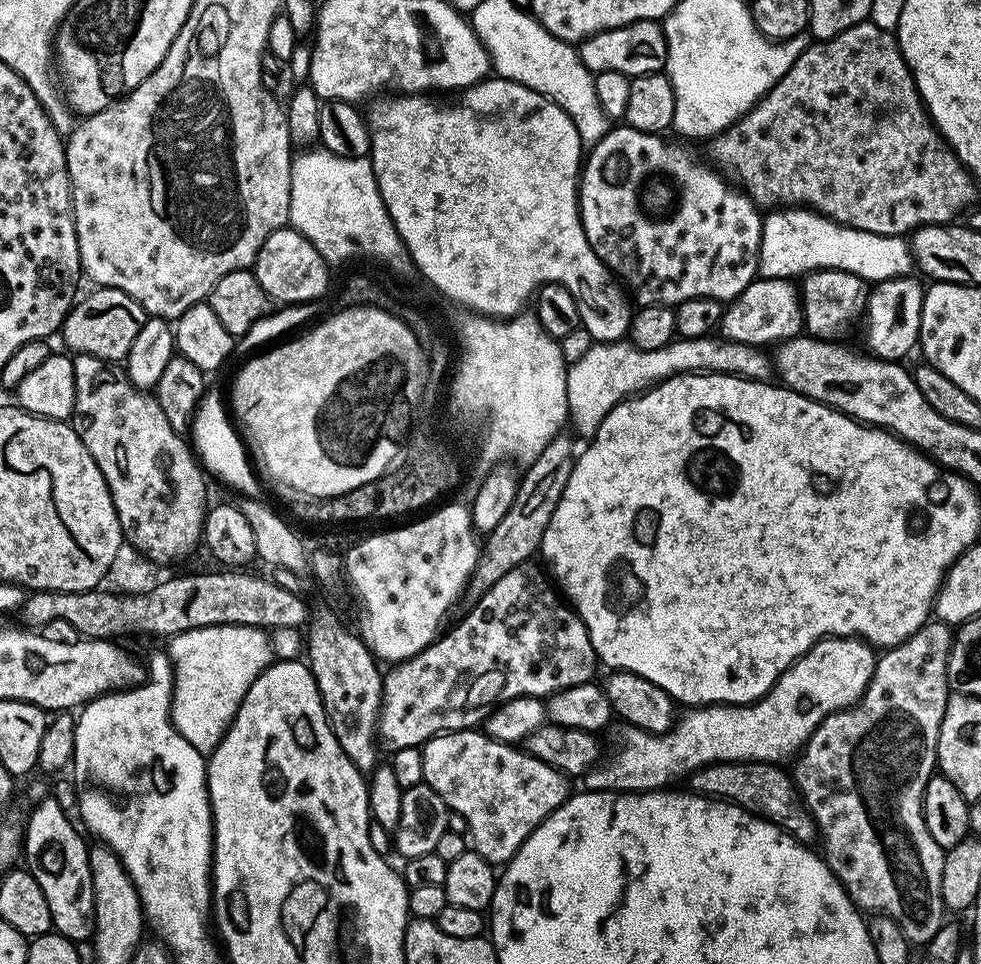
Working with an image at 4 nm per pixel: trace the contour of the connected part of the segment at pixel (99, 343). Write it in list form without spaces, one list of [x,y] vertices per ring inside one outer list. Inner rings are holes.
[[[97,287],[96,292],[92,292],[88,297],[77,299],[68,312],[68,317],[64,319],[62,325],[62,337],[64,344],[68,348],[73,348],[73,353],[82,356],[93,356],[105,362],[123,361],[128,355],[130,346],[134,346],[134,338],[138,338],[138,330],[142,330],[146,319],[144,307],[130,294],[126,294],[117,288]]]

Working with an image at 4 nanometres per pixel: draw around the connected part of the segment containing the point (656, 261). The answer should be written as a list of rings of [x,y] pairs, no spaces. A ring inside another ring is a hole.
[[[616,126],[600,141],[591,145],[580,173],[580,221],[584,227],[586,238],[597,258],[608,267],[609,273],[619,277],[623,287],[627,289],[631,299],[637,305],[675,306],[694,298],[731,302],[742,294],[742,290],[746,290],[746,286],[750,286],[752,281],[757,279],[760,270],[760,243],[764,229],[761,209],[748,197],[747,192],[725,179],[715,167],[709,166],[707,163],[705,163],[706,165],[700,164],[699,158],[694,153],[687,152],[686,149],[679,148],[676,144],[667,144],[664,139],[665,137],[660,134],[643,132],[627,126]]]

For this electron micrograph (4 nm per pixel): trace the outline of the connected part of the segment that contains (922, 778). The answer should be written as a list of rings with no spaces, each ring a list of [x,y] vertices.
[[[929,622],[923,624],[912,637],[900,644],[897,648],[889,648],[876,661],[876,669],[866,686],[866,690],[860,696],[857,704],[851,708],[845,708],[842,712],[830,714],[826,719],[816,727],[814,734],[809,738],[799,753],[795,761],[796,772],[794,771],[794,783],[796,791],[800,793],[808,812],[816,819],[817,833],[824,840],[823,855],[828,861],[828,868],[841,884],[848,890],[848,897],[857,908],[868,914],[879,914],[889,916],[897,923],[901,931],[904,932],[905,938],[913,945],[928,945],[929,942],[938,934],[941,927],[946,924],[946,909],[942,902],[942,866],[944,865],[945,849],[930,838],[930,830],[926,830],[924,821],[924,787],[928,785],[928,780],[937,771],[936,747],[938,746],[938,734],[942,726],[944,711],[948,705],[950,689],[948,686],[948,659],[952,649],[953,629],[949,625],[939,622]]]

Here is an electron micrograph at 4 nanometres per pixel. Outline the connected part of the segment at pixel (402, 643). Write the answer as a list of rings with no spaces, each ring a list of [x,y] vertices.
[[[448,504],[445,508],[439,508],[432,510],[437,512],[429,511],[424,514],[429,516],[421,515],[416,518],[421,520],[416,520],[405,528],[376,532],[373,536],[366,537],[361,544],[354,545],[348,553],[343,553],[343,579],[346,581],[346,588],[348,584],[353,598],[356,599],[355,627],[358,635],[377,661],[385,665],[395,666],[414,658],[438,639],[440,623],[459,602],[460,595],[463,597],[467,593],[468,583],[478,566],[482,540],[472,525],[471,511],[460,504]]]

